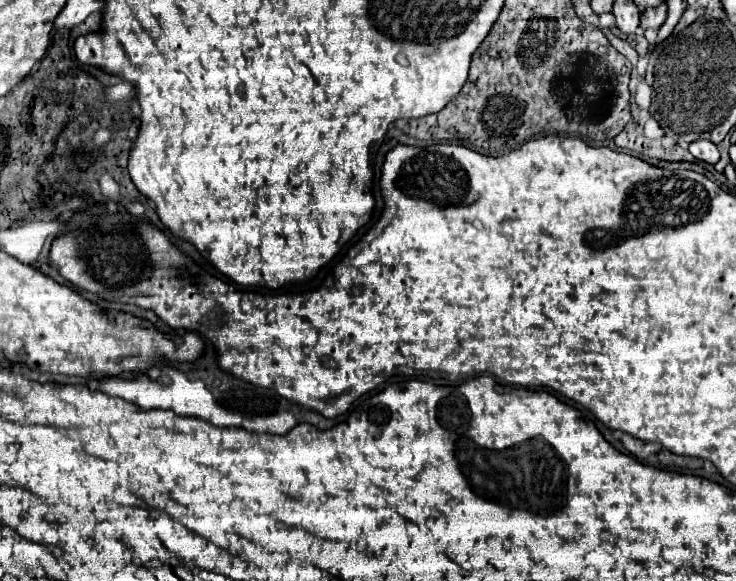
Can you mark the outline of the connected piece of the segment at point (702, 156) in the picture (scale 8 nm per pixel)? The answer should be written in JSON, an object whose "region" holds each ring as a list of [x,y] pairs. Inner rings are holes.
{"region":[[[695,140],[689,144],[689,152],[695,156],[695,160],[701,160],[705,164],[717,164],[719,162],[719,150],[709,140]]]}

